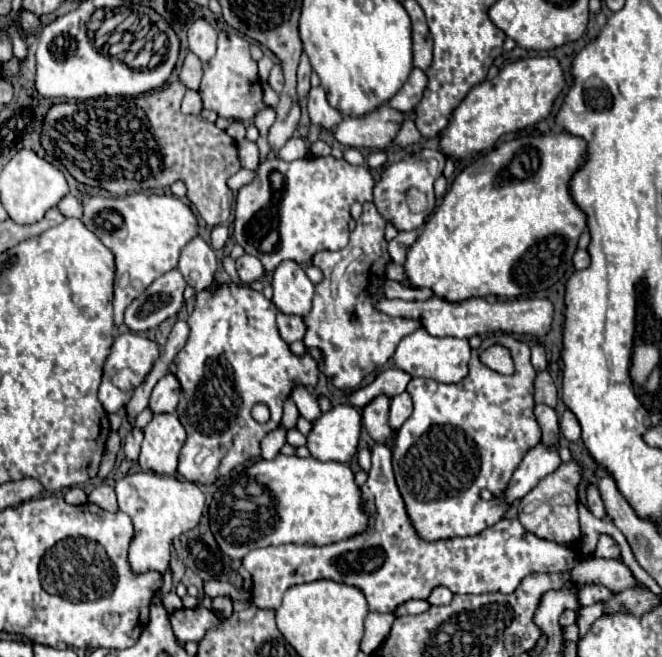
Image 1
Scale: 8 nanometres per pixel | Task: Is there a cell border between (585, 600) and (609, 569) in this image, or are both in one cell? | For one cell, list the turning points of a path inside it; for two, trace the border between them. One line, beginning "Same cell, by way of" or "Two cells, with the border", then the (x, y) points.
Two cells, with the border (577, 586), (581, 586), (584, 584), (605, 586), (614, 594)

